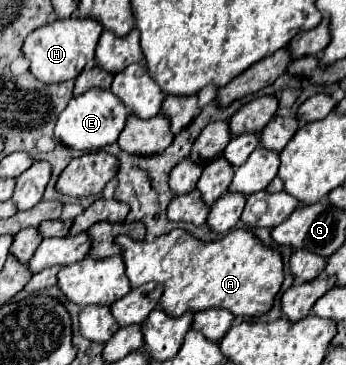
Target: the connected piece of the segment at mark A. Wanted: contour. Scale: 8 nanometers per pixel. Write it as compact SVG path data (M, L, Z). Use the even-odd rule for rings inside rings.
M181 229L153 241L131 241L127 235L119 235L115 243L121 245L131 289L149 281L165 285L159 307L171 317L181 317L187 311L227 309L235 317L253 319L271 309L283 283L281 255L261 245L249 229L235 229L211 243L197 241Z

